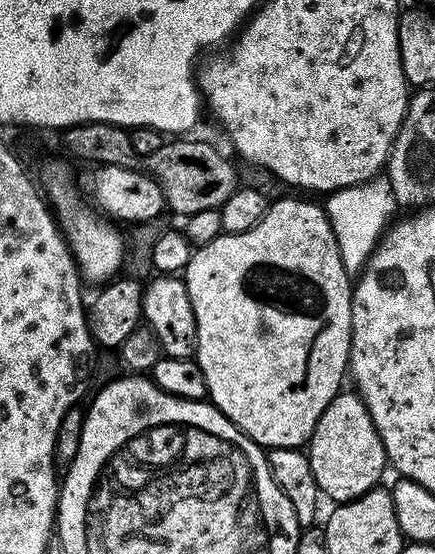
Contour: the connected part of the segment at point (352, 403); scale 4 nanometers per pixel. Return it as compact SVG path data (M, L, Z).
M354 391L339 392L325 407L305 452L320 494L331 503L352 501L376 488L382 482L383 468L389 465L381 435L377 435L362 397Z

